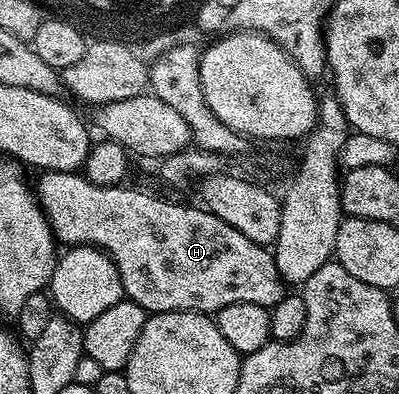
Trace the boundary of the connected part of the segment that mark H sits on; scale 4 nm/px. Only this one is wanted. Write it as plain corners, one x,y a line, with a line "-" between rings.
46,171
41,174
42,177
36,181
36,196
42,203
42,210
46,212
48,223
54,232
55,242
63,246
73,247
76,245
93,245
96,249
103,249
104,252
116,263
120,271
122,280
122,292
129,300
134,301
141,309
146,310
147,314
151,313
205,313
213,315
218,310
228,307
228,303
256,303
267,307
280,303
284,296
284,282
282,276
276,271
273,252
267,246
252,243
252,239
247,239
236,231
236,227
228,227
224,219
220,219
215,213
210,212
205,207
194,205
181,205
178,201
165,201
162,197
153,197
150,193
145,193
142,189
126,189
125,184
113,185
112,187
100,187
92,183
81,172
72,173
55,173

